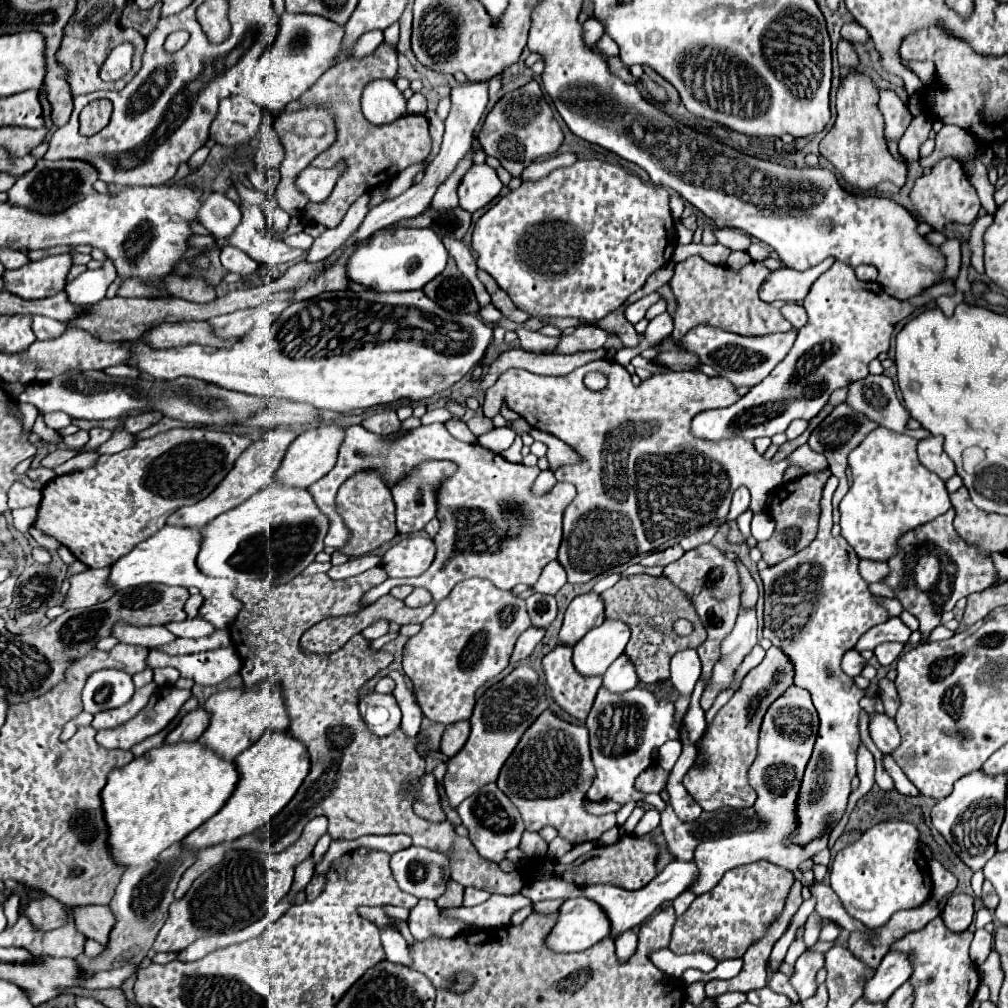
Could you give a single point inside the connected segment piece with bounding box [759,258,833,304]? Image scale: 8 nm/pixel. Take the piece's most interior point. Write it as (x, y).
(783, 284)

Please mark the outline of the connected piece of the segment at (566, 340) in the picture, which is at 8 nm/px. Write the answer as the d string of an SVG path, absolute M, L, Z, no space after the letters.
M579 326L573 334L561 336L559 344L551 350L551 354L577 354L577 352L591 352L603 348L611 334L597 328L597 326Z

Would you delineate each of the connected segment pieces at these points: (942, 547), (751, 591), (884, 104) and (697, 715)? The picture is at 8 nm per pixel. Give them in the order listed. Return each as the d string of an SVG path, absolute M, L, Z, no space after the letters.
M951 508L933 522L901 536L899 554L887 562L891 574L883 582L897 592L903 608L919 620L921 642L927 642L929 634L941 624L941 614L953 610L959 598L983 592L999 580L991 554L963 540L953 528L953 516Z
M737 560L739 566L739 574L741 574L741 584L743 584L743 596L741 596L741 608L743 610L753 610L755 602L757 602L757 584L753 582L749 570Z
M881 90L879 92L879 110L885 118L885 138L887 140L899 140L907 126L911 124L911 112L909 108L897 98L895 92L891 90Z
M699 678L695 690L693 690L693 696L691 696L691 708L685 716L685 722L683 722L683 732L681 732L681 742L683 744L695 744L695 740L699 740L699 736L703 734L705 730L705 712L699 708L699 698L703 694L703 678Z

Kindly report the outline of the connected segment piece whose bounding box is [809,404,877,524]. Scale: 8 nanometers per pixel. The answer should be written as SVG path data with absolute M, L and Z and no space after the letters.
M839 404L839 406L817 426L817 430L813 430L813 434L811 434L811 438L809 438L809 446L811 446L815 452L825 454L831 472L839 478L839 488L837 488L837 492L835 492L835 496L833 496L833 520L835 520L835 524L839 524L839 508L837 508L837 506L839 506L841 498L847 494L847 490L849 490L847 474L845 474L845 470L847 470L847 456L849 456L849 452L851 452L855 446L859 446L861 440L863 440L871 430L875 430L875 428L877 428L877 424L875 424L873 420L867 420L867 416L863 416L861 412L855 412L855 410L849 408L847 404Z

